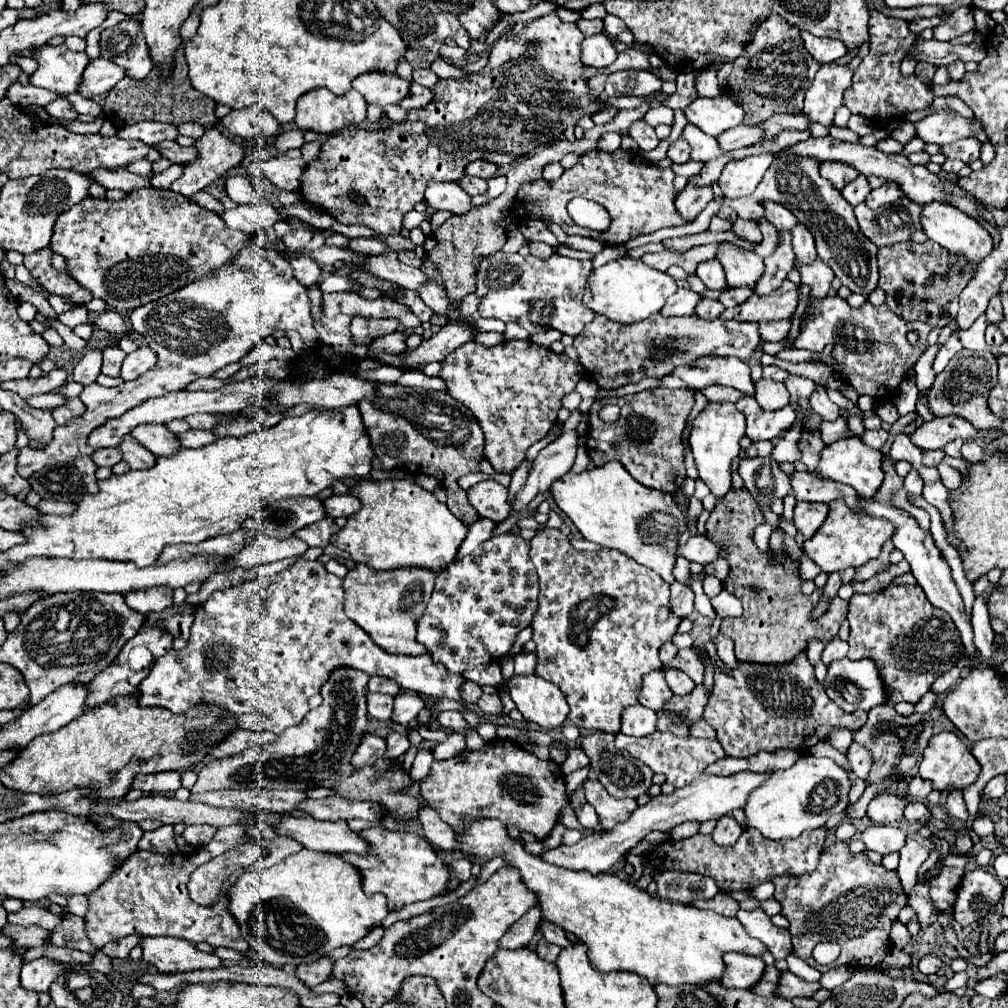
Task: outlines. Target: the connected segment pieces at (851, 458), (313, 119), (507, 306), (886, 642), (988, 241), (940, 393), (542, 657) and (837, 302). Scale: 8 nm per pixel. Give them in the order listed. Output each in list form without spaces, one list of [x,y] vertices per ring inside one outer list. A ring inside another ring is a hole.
[[[854,436],[854,438],[836,440],[836,442],[828,444],[828,446],[824,446],[824,450],[822,450],[822,460],[820,460],[820,464],[816,466],[816,472],[818,472],[822,478],[830,478],[830,480],[848,484],[848,486],[852,486],[858,494],[862,494],[862,496],[866,496],[866,498],[872,498],[872,496],[878,492],[878,488],[882,486],[882,480],[884,480],[882,460],[884,460],[884,454],[882,454],[880,450],[874,450],[874,448],[866,446],[858,436]]]
[[[316,88],[298,98],[296,126],[318,134],[334,134],[346,126],[366,120],[366,100],[350,90],[346,96],[336,96],[326,88]]]
[[[496,252],[480,260],[476,272],[480,298],[478,314],[482,318],[500,318],[504,322],[516,322],[530,334],[556,328],[562,334],[578,336],[582,328],[596,316],[582,304],[584,288],[590,276],[590,260],[574,260],[560,254],[552,254],[548,260],[520,254]]]
[[[890,584],[880,592],[872,594],[854,594],[850,598],[848,608],[848,622],[850,622],[850,660],[860,658],[872,658],[878,668],[882,668],[882,676],[886,676],[886,684],[894,688],[894,696],[890,696],[890,704],[896,702],[918,702],[934,684],[936,678],[940,678],[944,672],[948,672],[960,658],[962,658],[962,638],[950,616],[942,612],[940,608],[934,608],[928,598],[924,596],[924,590],[920,586],[910,584]]]
[[[930,202],[924,206],[922,210],[922,220],[920,220],[924,232],[928,234],[930,240],[938,242],[940,246],[944,246],[950,254],[956,254],[956,256],[966,256],[976,272],[978,264],[992,252],[992,236],[990,232],[974,218],[966,216],[964,212],[960,212],[958,208],[950,206],[950,204],[942,204],[942,202]]]
[[[962,350],[958,352],[944,372],[940,372],[932,384],[932,390],[928,394],[930,400],[930,410],[936,416],[950,416],[958,414],[966,420],[970,420],[978,430],[990,430],[990,428],[1000,428],[1002,420],[994,416],[988,408],[988,396],[998,384],[998,366],[996,358],[990,352],[974,352],[974,350]]]
[[[544,526],[542,530],[538,530],[538,534],[532,538],[532,550],[530,550],[530,558],[538,570],[538,582],[540,582],[540,606],[534,614],[534,620],[532,620],[532,628],[534,628],[534,634],[532,634],[532,640],[536,642],[536,654],[538,654],[538,668],[534,670],[538,676],[542,676],[544,680],[548,682],[554,682],[560,686],[560,690],[566,694],[566,700],[570,704],[570,714],[568,714],[568,720],[578,726],[578,728],[584,728],[584,730],[592,730],[592,732],[610,732],[610,734],[618,734],[620,732],[620,724],[622,724],[622,712],[628,708],[628,706],[634,706],[638,702],[638,694],[642,690],[642,678],[644,674],[648,672],[654,672],[654,670],[662,670],[662,660],[658,656],[662,644],[666,642],[672,642],[672,636],[678,632],[678,624],[682,618],[678,618],[672,610],[670,610],[670,584],[664,582],[654,570],[638,564],[636,560],[632,560],[630,556],[626,556],[624,552],[618,552],[618,550],[608,550],[608,548],[602,548],[600,552],[580,552],[576,550],[570,540],[560,532],[560,530],[554,530],[554,528],[548,528]]]
[[[826,298],[822,304],[806,308],[808,318],[800,326],[800,336],[792,344],[794,348],[808,348],[822,352],[826,346],[832,346],[832,356],[842,366],[842,378],[854,386],[858,394],[868,394],[872,398],[886,398],[892,394],[906,378],[912,376],[916,360],[924,354],[928,342],[928,326],[924,322],[906,322],[898,314],[890,312],[886,304],[874,306],[866,302],[860,308],[852,308],[844,298]],[[918,330],[924,344],[910,346],[906,334]]]

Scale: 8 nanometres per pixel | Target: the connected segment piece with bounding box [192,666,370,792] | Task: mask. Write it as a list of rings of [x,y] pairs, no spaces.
[[[340,666],[332,670],[328,682],[320,688],[320,694],[324,698],[322,706],[316,710],[310,710],[306,720],[302,720],[300,726],[286,728],[282,736],[276,738],[276,742],[270,748],[250,748],[242,752],[240,756],[232,756],[226,760],[212,760],[208,762],[200,774],[198,782],[194,784],[192,792],[210,792],[210,790],[224,790],[224,788],[236,788],[236,790],[246,790],[246,788],[270,788],[270,790],[310,790],[318,786],[332,788],[336,782],[346,780],[352,776],[354,766],[352,766],[352,756],[356,748],[360,746],[360,740],[366,732],[368,726],[368,710],[366,710],[366,694],[368,694],[368,684],[370,676],[366,672]]]

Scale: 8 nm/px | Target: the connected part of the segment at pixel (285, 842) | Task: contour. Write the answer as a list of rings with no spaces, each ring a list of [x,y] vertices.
[[[278,836],[278,838],[276,838],[276,840],[272,840],[272,842],[270,842],[266,848],[268,848],[268,856],[260,858],[260,862],[256,862],[256,864],[254,864],[250,870],[270,868],[270,866],[274,866],[274,864],[282,862],[284,858],[288,858],[290,854],[300,852],[304,846],[302,846],[298,840],[290,838],[290,836]]]

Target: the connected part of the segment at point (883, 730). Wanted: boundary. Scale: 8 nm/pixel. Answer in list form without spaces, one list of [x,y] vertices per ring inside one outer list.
[[[890,704],[874,706],[868,712],[868,722],[854,730],[854,742],[862,744],[864,748],[870,750],[872,754],[872,770],[868,776],[868,784],[878,784],[882,780],[892,780],[898,784],[900,780],[908,780],[912,770],[920,764],[922,752],[930,738],[934,736],[934,722],[928,720],[930,714],[910,714],[910,716],[900,716]]]

